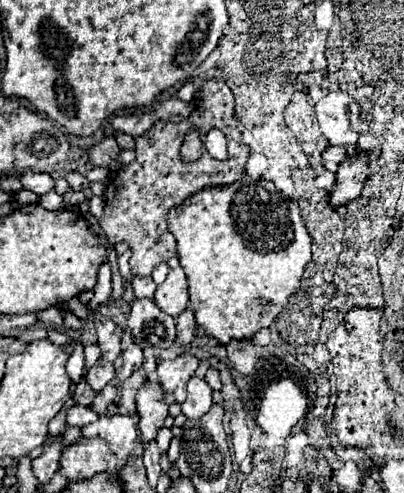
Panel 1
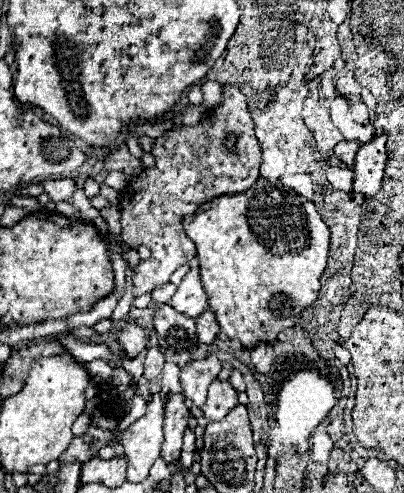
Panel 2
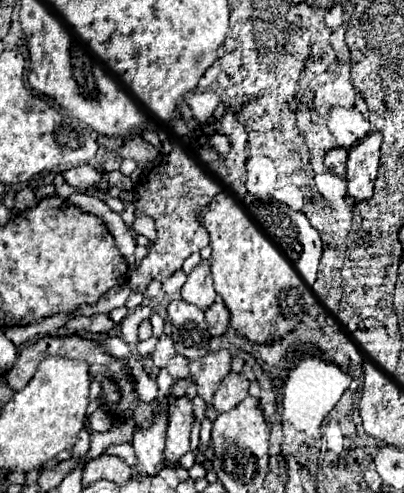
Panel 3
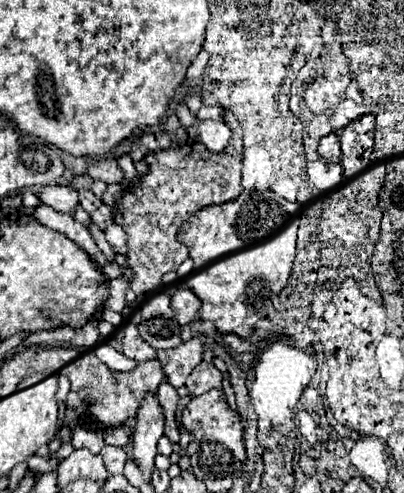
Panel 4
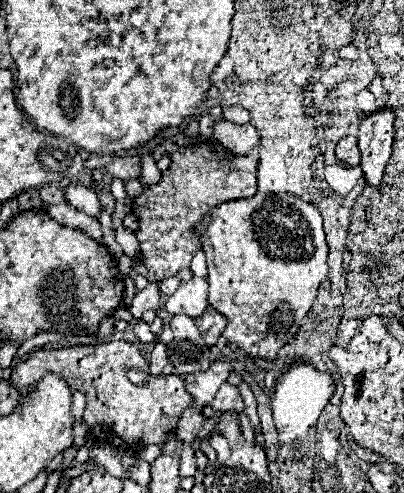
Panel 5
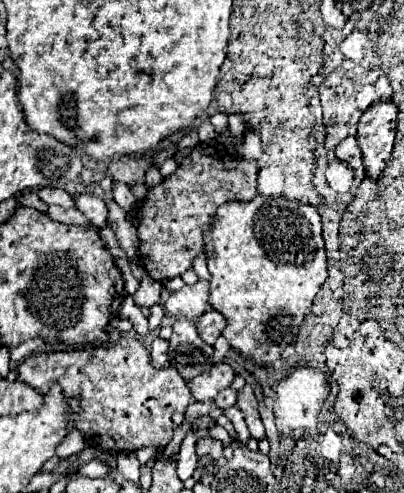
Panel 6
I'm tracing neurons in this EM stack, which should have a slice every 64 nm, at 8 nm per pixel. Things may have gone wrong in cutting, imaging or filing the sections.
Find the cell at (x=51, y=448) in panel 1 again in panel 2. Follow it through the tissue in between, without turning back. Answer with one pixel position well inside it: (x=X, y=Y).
(x=69, y=476)

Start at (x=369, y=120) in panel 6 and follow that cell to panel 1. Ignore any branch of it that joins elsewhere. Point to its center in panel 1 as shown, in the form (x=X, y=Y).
(x=351, y=175)

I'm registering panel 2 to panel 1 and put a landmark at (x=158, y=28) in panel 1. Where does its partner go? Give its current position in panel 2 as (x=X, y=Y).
(x=169, y=30)

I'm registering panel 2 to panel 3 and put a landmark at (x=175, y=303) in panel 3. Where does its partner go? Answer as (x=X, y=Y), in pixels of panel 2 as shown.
(x=165, y=313)

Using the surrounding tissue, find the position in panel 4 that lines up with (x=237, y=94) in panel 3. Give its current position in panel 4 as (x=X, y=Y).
(x=225, y=82)

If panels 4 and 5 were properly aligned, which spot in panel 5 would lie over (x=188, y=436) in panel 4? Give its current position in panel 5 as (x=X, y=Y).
(x=209, y=458)

